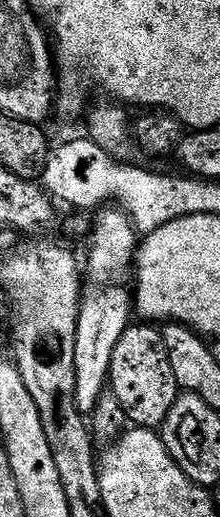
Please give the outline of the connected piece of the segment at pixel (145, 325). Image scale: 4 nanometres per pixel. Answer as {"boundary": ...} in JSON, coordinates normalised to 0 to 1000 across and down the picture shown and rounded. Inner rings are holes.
{"boundary":[[[673,623],[605,625],[518,675],[500,758],[564,791],[577,810],[645,828],[723,830],[773,801],[809,764],[800,725],[764,691],[745,644]]]}

